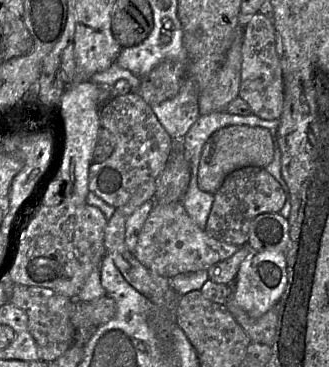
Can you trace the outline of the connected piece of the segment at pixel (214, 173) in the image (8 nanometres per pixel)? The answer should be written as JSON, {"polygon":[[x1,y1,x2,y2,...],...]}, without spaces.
{"polygon":[[235,126,215,132,205,143,198,171,198,187,215,194,225,178,233,171,255,166,265,168,273,158,274,147,269,131,262,127]]}

